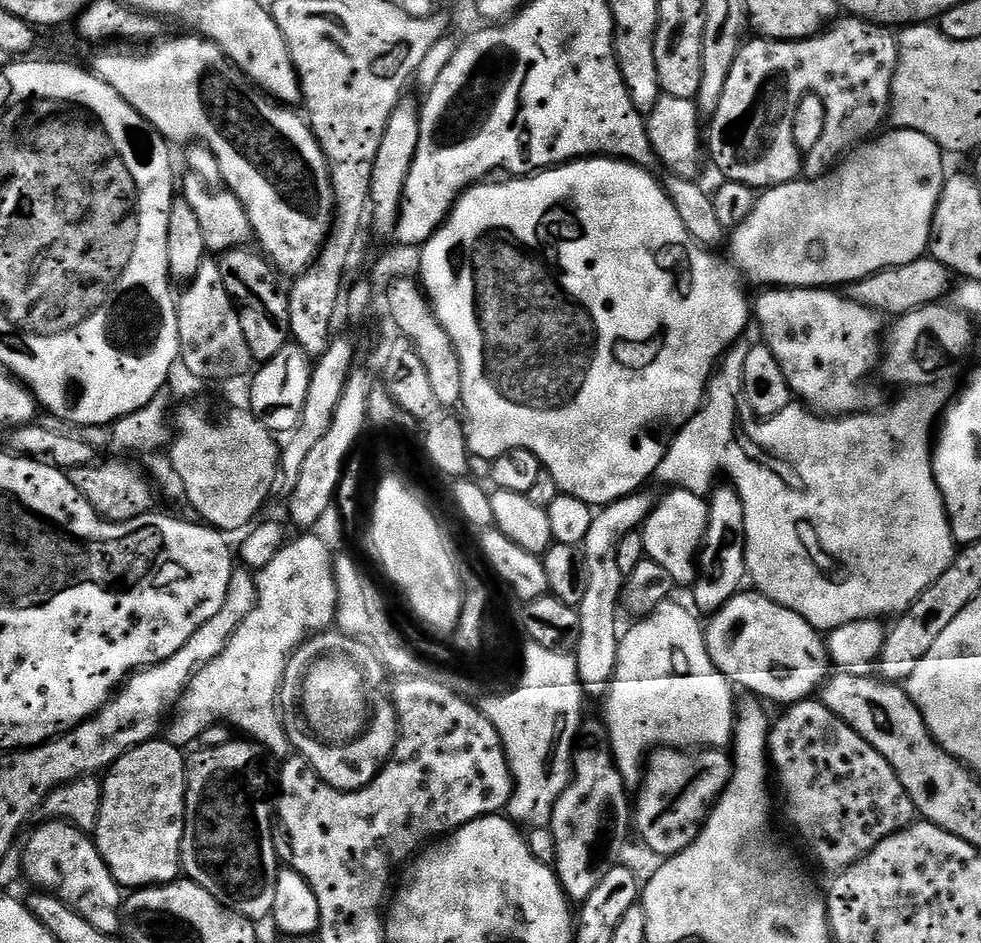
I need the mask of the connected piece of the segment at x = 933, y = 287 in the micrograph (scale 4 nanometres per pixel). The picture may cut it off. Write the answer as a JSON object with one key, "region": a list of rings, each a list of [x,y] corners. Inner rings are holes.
{"region":[[[921,258],[897,268],[887,268],[881,272],[875,272],[865,280],[857,280],[855,284],[851,285],[850,295],[859,304],[865,304],[885,317],[895,318],[927,304],[941,303],[947,297],[944,295],[947,292],[949,295],[953,288],[954,273],[949,268],[942,266],[942,262],[937,260]]]}

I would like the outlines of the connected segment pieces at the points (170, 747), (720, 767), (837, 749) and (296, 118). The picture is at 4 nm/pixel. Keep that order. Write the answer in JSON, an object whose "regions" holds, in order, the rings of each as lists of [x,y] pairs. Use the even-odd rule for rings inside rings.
{"regions":[[[[167,739],[147,740],[145,744],[119,756],[103,777],[94,839],[96,849],[102,854],[110,874],[120,883],[121,889],[135,890],[171,884],[181,875],[180,843],[184,837],[188,769],[186,756],[184,760],[180,752],[183,751],[177,745],[168,743]]],[[[705,747],[703,750],[681,750],[679,748],[657,748],[655,752],[649,755],[646,761],[646,771],[643,773],[642,779],[638,785],[638,791],[634,796],[634,832],[640,835],[640,840],[659,858],[667,858],[676,856],[682,850],[686,850],[686,846],[690,846],[698,838],[701,828],[704,826],[704,821],[707,820],[709,811],[713,803],[720,799],[724,793],[730,778],[732,777],[732,758],[727,751],[717,750],[715,748]]],[[[819,699],[798,700],[787,705],[780,717],[775,717],[768,733],[768,759],[774,780],[780,783],[778,796],[784,799],[784,808],[788,811],[788,820],[800,831],[806,847],[812,856],[829,874],[844,872],[854,862],[860,860],[878,842],[890,838],[898,830],[908,827],[917,819],[918,813],[906,786],[898,782],[894,766],[862,738],[842,718],[838,718]]],[[[196,34],[187,35],[177,40],[161,39],[145,47],[148,48],[145,52],[135,52],[132,46],[101,47],[104,49],[90,63],[91,71],[118,90],[120,97],[134,106],[142,118],[149,120],[165,140],[177,140],[180,146],[189,142],[207,144],[218,158],[218,166],[222,166],[227,191],[234,193],[242,202],[250,218],[255,243],[262,249],[263,255],[281,273],[305,272],[312,267],[327,242],[336,214],[328,159],[316,141],[311,123],[289,105],[271,99],[268,93],[256,87],[242,70],[231,64],[227,54],[213,41]]]]}

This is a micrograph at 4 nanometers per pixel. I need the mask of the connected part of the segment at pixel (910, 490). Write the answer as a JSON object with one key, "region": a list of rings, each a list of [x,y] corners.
{"region":[[[927,387],[917,388],[915,390],[905,391],[904,397],[901,400],[896,400],[893,404],[888,404],[885,408],[880,408],[877,412],[864,412],[865,410],[857,411],[855,414],[841,414],[835,418],[825,418],[823,415],[817,414],[807,407],[801,406],[799,403],[793,402],[788,405],[786,410],[782,410],[778,414],[767,418],[747,418],[744,420],[745,413],[739,412],[736,409],[736,404],[732,400],[723,400],[722,397],[716,396],[707,401],[701,407],[699,412],[693,413],[689,417],[687,424],[683,428],[677,431],[676,435],[672,437],[669,445],[668,452],[662,458],[662,462],[658,466],[658,470],[655,474],[655,479],[657,481],[662,480],[664,482],[668,481],[670,478],[670,472],[672,470],[672,480],[673,485],[676,488],[685,488],[688,492],[693,492],[699,496],[707,497],[711,493],[712,489],[717,487],[718,479],[716,480],[716,475],[719,472],[725,472],[727,479],[730,481],[732,487],[738,490],[738,494],[742,499],[744,499],[744,509],[746,510],[746,566],[748,567],[747,579],[752,580],[754,583],[755,591],[759,592],[760,595],[770,598],[774,602],[778,602],[782,606],[786,606],[786,610],[794,610],[802,618],[806,618],[806,622],[810,622],[810,626],[814,626],[818,630],[831,630],[842,626],[846,622],[854,622],[855,620],[871,620],[873,618],[892,618],[901,612],[905,612],[909,606],[915,602],[918,597],[920,597],[927,588],[932,585],[934,580],[942,574],[942,570],[946,570],[946,566],[950,566],[954,553],[957,551],[958,545],[952,538],[952,527],[948,521],[948,511],[944,508],[944,499],[942,494],[938,490],[938,482],[934,478],[934,470],[932,469],[932,450],[934,447],[934,429],[938,424],[938,412],[934,409],[928,408],[928,392]]]}

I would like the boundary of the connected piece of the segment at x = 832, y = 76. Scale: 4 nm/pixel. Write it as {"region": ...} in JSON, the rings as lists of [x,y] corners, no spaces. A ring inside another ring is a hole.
{"region":[[[843,18],[837,19],[835,23],[831,25],[827,30],[820,33],[818,36],[808,37],[802,40],[770,40],[767,38],[755,38],[743,45],[740,51],[737,52],[734,58],[734,66],[730,66],[730,78],[726,78],[726,90],[722,90],[722,102],[718,102],[718,110],[710,118],[709,126],[706,128],[706,152],[712,155],[712,160],[716,163],[716,168],[721,172],[721,177],[724,180],[737,180],[743,184],[749,184],[751,188],[757,190],[763,190],[766,188],[773,188],[779,184],[785,184],[791,180],[797,179],[801,175],[800,172],[800,159],[802,159],[802,153],[800,147],[794,142],[794,110],[798,106],[798,102],[807,95],[816,95],[821,98],[823,106],[826,107],[826,119],[825,128],[822,129],[821,137],[819,141],[814,145],[813,149],[805,153],[804,156],[804,170],[805,177],[807,179],[816,179],[819,176],[824,175],[828,171],[831,171],[833,166],[845,155],[845,152],[849,149],[850,142],[860,142],[866,137],[873,135],[878,129],[876,129],[884,119],[887,119],[891,109],[891,97],[892,97],[892,82],[893,74],[896,69],[896,63],[898,62],[898,54],[896,53],[898,44],[892,36],[887,27],[873,24],[869,21],[859,18]]]}

